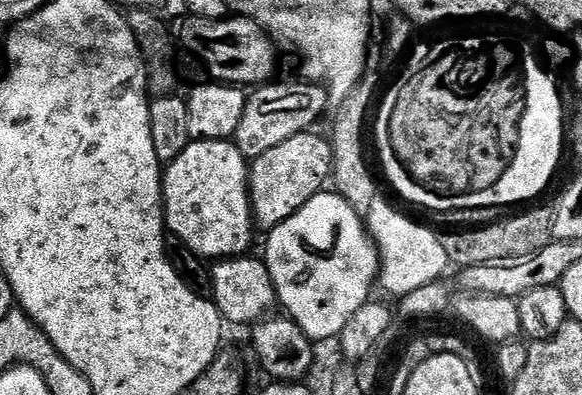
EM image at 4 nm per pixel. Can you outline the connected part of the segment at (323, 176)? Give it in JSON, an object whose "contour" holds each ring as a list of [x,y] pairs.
{"contour":[[[316,130],[301,131],[295,137],[287,137],[280,145],[275,145],[275,149],[267,149],[258,159],[252,160],[249,169],[249,193],[253,200],[253,221],[262,232],[274,231],[287,217],[291,217],[311,197],[321,194],[323,188],[330,182],[333,175],[333,144],[328,138],[316,135]]]}

